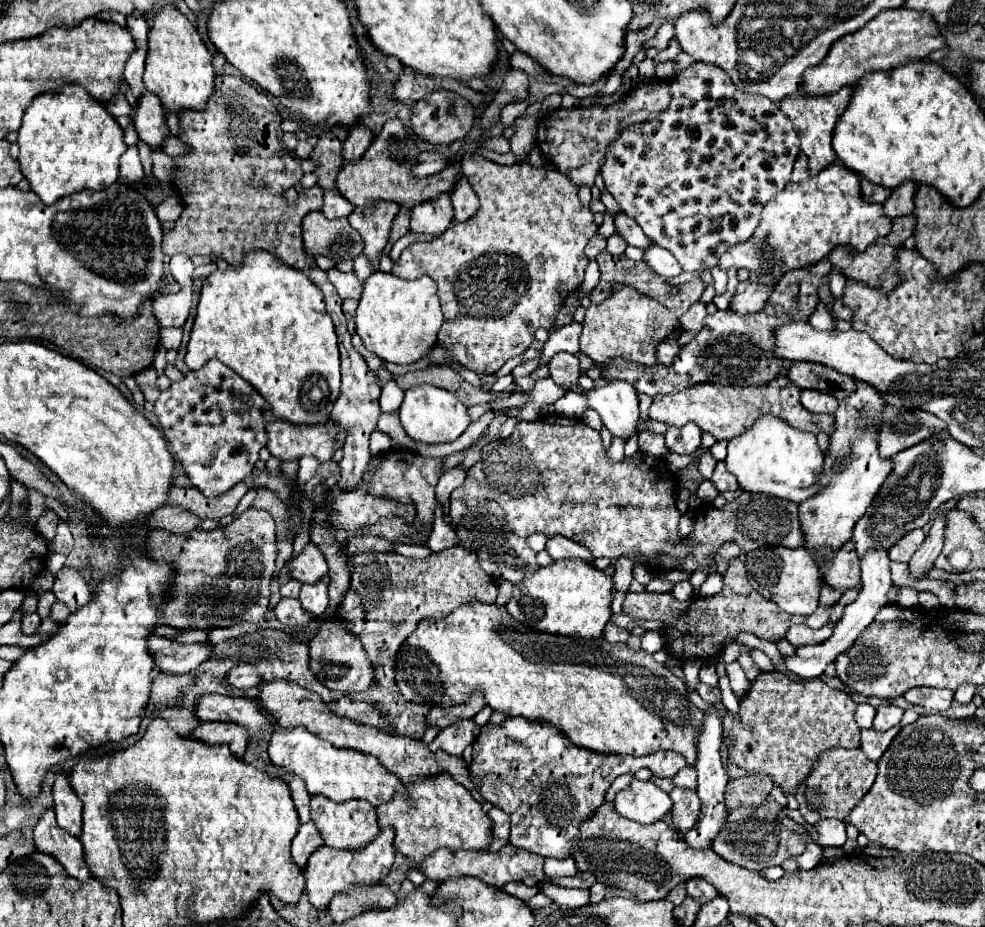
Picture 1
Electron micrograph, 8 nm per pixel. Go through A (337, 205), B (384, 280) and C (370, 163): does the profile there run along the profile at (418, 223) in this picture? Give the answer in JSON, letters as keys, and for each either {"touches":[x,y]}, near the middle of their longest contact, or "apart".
{"A":"apart","B":"apart","C":{"touches":[430,199]}}

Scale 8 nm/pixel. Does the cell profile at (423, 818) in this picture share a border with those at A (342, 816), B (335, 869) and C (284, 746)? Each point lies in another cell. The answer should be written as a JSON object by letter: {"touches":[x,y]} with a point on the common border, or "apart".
{"A":{"touches":[376,819]},"B":{"touches":[394,836]},"C":{"touches":[386,801]}}

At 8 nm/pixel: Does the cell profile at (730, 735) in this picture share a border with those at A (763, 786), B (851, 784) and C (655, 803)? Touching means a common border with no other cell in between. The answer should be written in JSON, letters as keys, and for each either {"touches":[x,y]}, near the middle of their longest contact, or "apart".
{"A":{"touches":[765,773]},"B":{"touches":[818,757]},"C":"apart"}

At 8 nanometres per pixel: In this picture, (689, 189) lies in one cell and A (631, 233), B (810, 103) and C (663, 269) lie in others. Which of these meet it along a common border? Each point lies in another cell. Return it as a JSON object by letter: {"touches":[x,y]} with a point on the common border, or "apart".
{"A":{"touches":[638,225]},"B":{"touches":[791,123]},"C":{"touches":[670,252]}}

